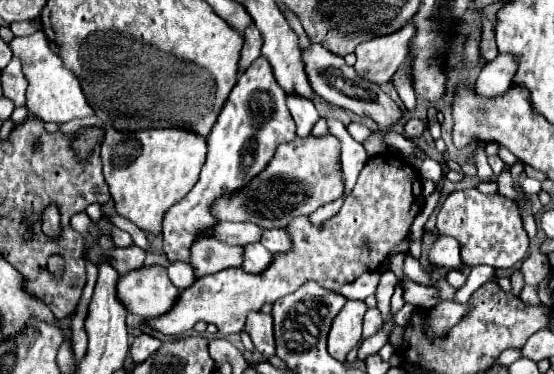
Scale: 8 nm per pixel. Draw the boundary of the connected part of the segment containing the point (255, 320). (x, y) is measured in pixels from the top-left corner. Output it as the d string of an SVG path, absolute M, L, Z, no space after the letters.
M250 312L244 330L250 334L254 348L264 356L270 358L276 354L276 344L274 344L274 330L272 330L272 316L262 314L262 312Z

